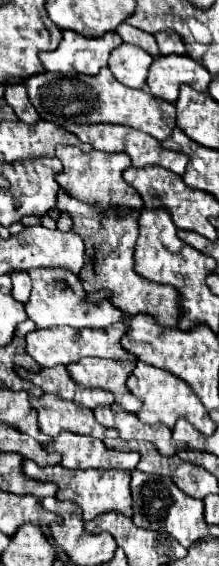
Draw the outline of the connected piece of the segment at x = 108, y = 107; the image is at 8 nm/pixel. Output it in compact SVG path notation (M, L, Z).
M105 67L99 75L91 77L91 75L83 75L83 73L65 73L65 75L55 75L55 73L37 73L33 77L29 77L25 81L27 91L29 91L29 99L33 103L33 107L37 109L41 119L53 121L57 125L95 125L95 123L117 123L117 125L129 125L133 129L145 131L149 135L153 135L159 141L165 141L173 129L175 129L175 105L163 99L153 97L151 93L143 91L143 89L131 89L125 87L123 83L119 83L113 73Z

